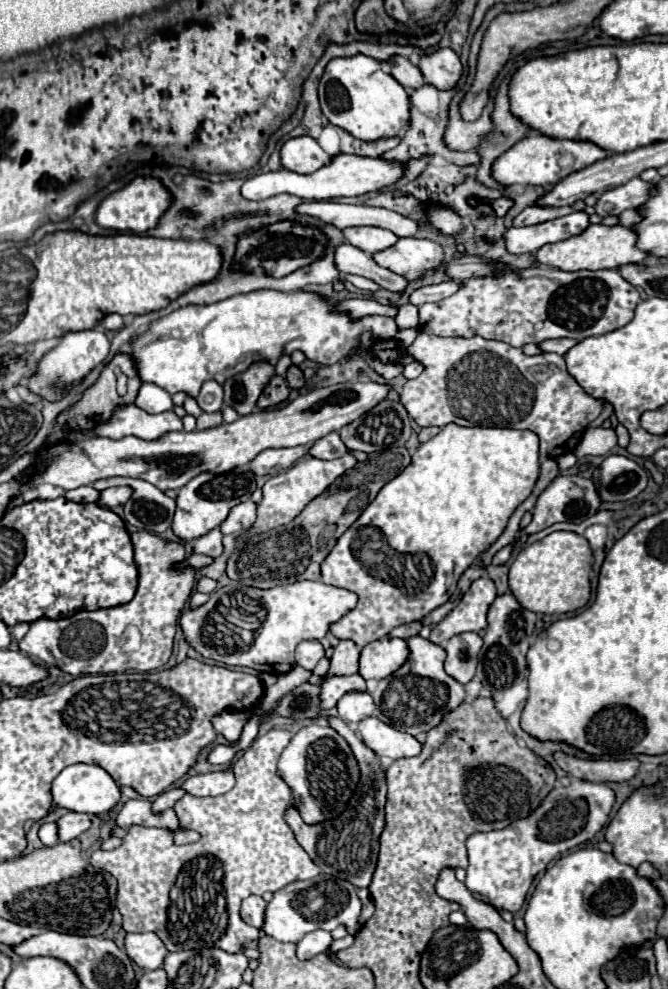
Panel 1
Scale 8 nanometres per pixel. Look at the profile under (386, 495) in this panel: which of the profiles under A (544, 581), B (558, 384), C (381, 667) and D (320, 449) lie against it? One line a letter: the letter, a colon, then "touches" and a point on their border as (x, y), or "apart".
A: apart
B: touches (500, 427)
C: touches (374, 639)
D: apart

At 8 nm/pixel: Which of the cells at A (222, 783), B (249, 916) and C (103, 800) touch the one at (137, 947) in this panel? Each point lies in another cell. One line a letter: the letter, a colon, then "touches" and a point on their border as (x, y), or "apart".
A: apart
B: apart
C: apart

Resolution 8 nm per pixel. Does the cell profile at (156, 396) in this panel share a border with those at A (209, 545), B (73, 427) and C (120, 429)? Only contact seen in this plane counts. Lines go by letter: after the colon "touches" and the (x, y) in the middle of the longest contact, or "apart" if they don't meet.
A: apart
B: touches (137, 392)
C: touches (148, 411)

